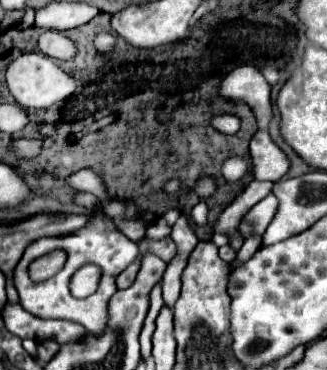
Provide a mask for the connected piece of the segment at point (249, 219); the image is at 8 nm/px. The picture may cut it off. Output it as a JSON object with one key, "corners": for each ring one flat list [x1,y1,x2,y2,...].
{"corners":[[267,195,265,199,261,199,259,203,255,203,239,221,239,235,243,239,249,239,253,235,263,237,265,229,269,227,269,223,273,221,273,215,277,213,277,197,275,195]]}

